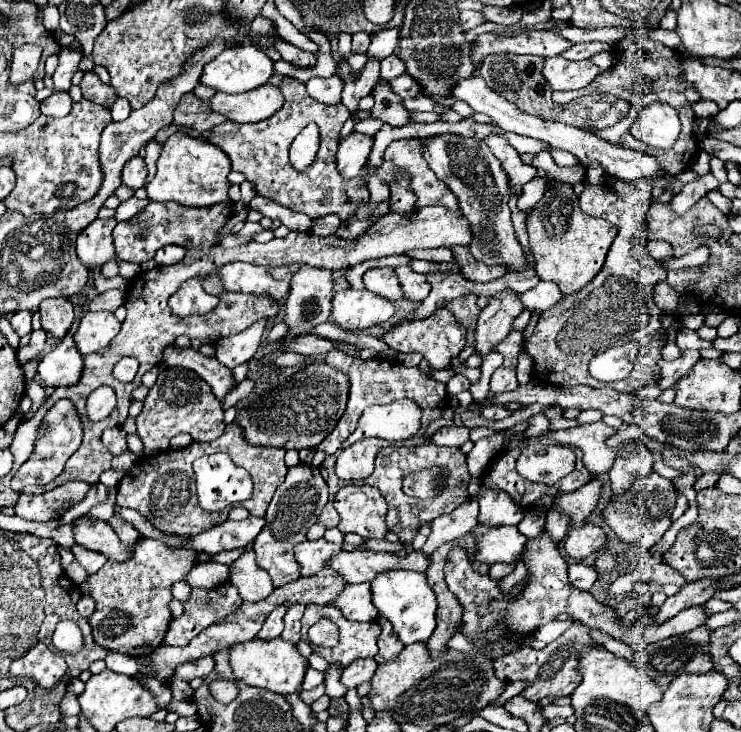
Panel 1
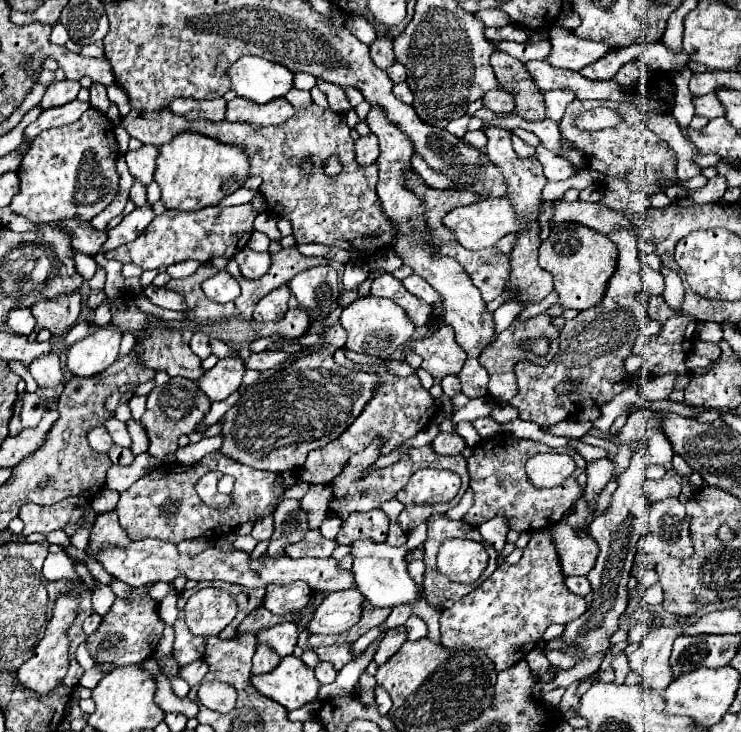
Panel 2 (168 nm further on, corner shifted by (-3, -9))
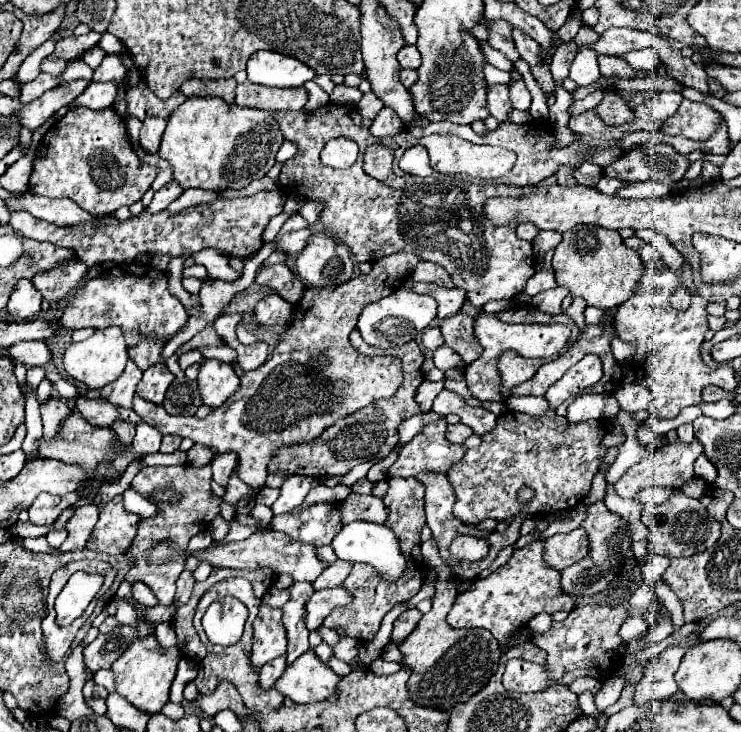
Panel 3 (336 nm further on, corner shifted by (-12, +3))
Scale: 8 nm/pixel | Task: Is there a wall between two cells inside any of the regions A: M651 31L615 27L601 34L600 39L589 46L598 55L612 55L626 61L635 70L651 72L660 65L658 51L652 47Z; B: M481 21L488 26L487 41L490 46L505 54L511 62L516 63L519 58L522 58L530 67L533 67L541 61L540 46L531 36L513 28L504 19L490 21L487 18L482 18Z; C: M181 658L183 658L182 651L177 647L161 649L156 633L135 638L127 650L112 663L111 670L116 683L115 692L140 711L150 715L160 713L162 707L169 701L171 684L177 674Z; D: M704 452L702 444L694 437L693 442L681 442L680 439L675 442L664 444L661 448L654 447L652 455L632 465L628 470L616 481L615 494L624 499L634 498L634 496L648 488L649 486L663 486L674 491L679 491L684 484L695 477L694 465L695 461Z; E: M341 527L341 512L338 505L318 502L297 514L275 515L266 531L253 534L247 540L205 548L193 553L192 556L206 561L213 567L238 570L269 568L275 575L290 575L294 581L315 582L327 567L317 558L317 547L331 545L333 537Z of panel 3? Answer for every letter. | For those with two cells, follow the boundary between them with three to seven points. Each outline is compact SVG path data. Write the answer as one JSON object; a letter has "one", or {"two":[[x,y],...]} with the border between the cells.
{"A":{"two":[[651,47],[627,51],[618,56]]},"B":{"two":[[513,28],[511,30],[512,43],[521,57]]},"C":"one","D":"one","E":{"two":[[269,528],[282,531],[296,540],[311,543],[316,547]]}}

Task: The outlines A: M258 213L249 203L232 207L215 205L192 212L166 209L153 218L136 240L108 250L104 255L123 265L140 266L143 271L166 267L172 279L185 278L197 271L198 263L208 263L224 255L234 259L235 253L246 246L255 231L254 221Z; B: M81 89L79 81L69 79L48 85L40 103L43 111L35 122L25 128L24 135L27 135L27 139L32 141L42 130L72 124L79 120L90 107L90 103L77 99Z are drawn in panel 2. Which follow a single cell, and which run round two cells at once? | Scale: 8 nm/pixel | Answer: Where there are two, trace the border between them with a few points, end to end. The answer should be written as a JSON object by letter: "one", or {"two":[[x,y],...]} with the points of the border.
{"A":{"two":[[198,262],[195,260],[178,261],[166,267]]},"B":{"two":[[76,99],[59,105],[43,109]]}}

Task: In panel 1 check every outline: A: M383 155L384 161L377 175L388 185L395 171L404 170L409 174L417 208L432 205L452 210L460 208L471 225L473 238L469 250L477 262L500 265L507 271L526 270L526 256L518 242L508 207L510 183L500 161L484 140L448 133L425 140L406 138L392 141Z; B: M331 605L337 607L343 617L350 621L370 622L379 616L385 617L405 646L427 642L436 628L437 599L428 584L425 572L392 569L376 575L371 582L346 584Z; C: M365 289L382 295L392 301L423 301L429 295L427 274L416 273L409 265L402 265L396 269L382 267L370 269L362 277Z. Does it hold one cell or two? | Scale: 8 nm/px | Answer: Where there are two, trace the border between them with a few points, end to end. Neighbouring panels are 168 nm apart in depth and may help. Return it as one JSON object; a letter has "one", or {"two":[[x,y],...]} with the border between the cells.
{"A":{"two":[[425,140],[422,151],[423,159],[427,166],[453,194],[459,207]]},"B":{"two":[[370,582],[371,602],[379,615]]},"C":{"two":[[395,269],[394,274],[405,298]]}}

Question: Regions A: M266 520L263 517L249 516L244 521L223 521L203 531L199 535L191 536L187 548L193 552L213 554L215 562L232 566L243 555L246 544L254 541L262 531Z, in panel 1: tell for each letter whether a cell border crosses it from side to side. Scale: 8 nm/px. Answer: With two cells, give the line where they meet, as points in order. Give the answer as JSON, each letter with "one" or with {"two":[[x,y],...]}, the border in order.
{"A":{"two":[[243,549],[238,547],[213,554]]}}

